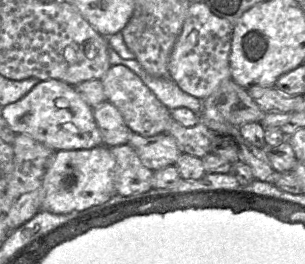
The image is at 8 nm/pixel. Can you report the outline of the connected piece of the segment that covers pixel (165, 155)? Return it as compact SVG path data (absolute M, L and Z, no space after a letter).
M130 130L127 144L137 152L142 163L152 171L175 165L182 154L176 139L168 133L144 137Z

